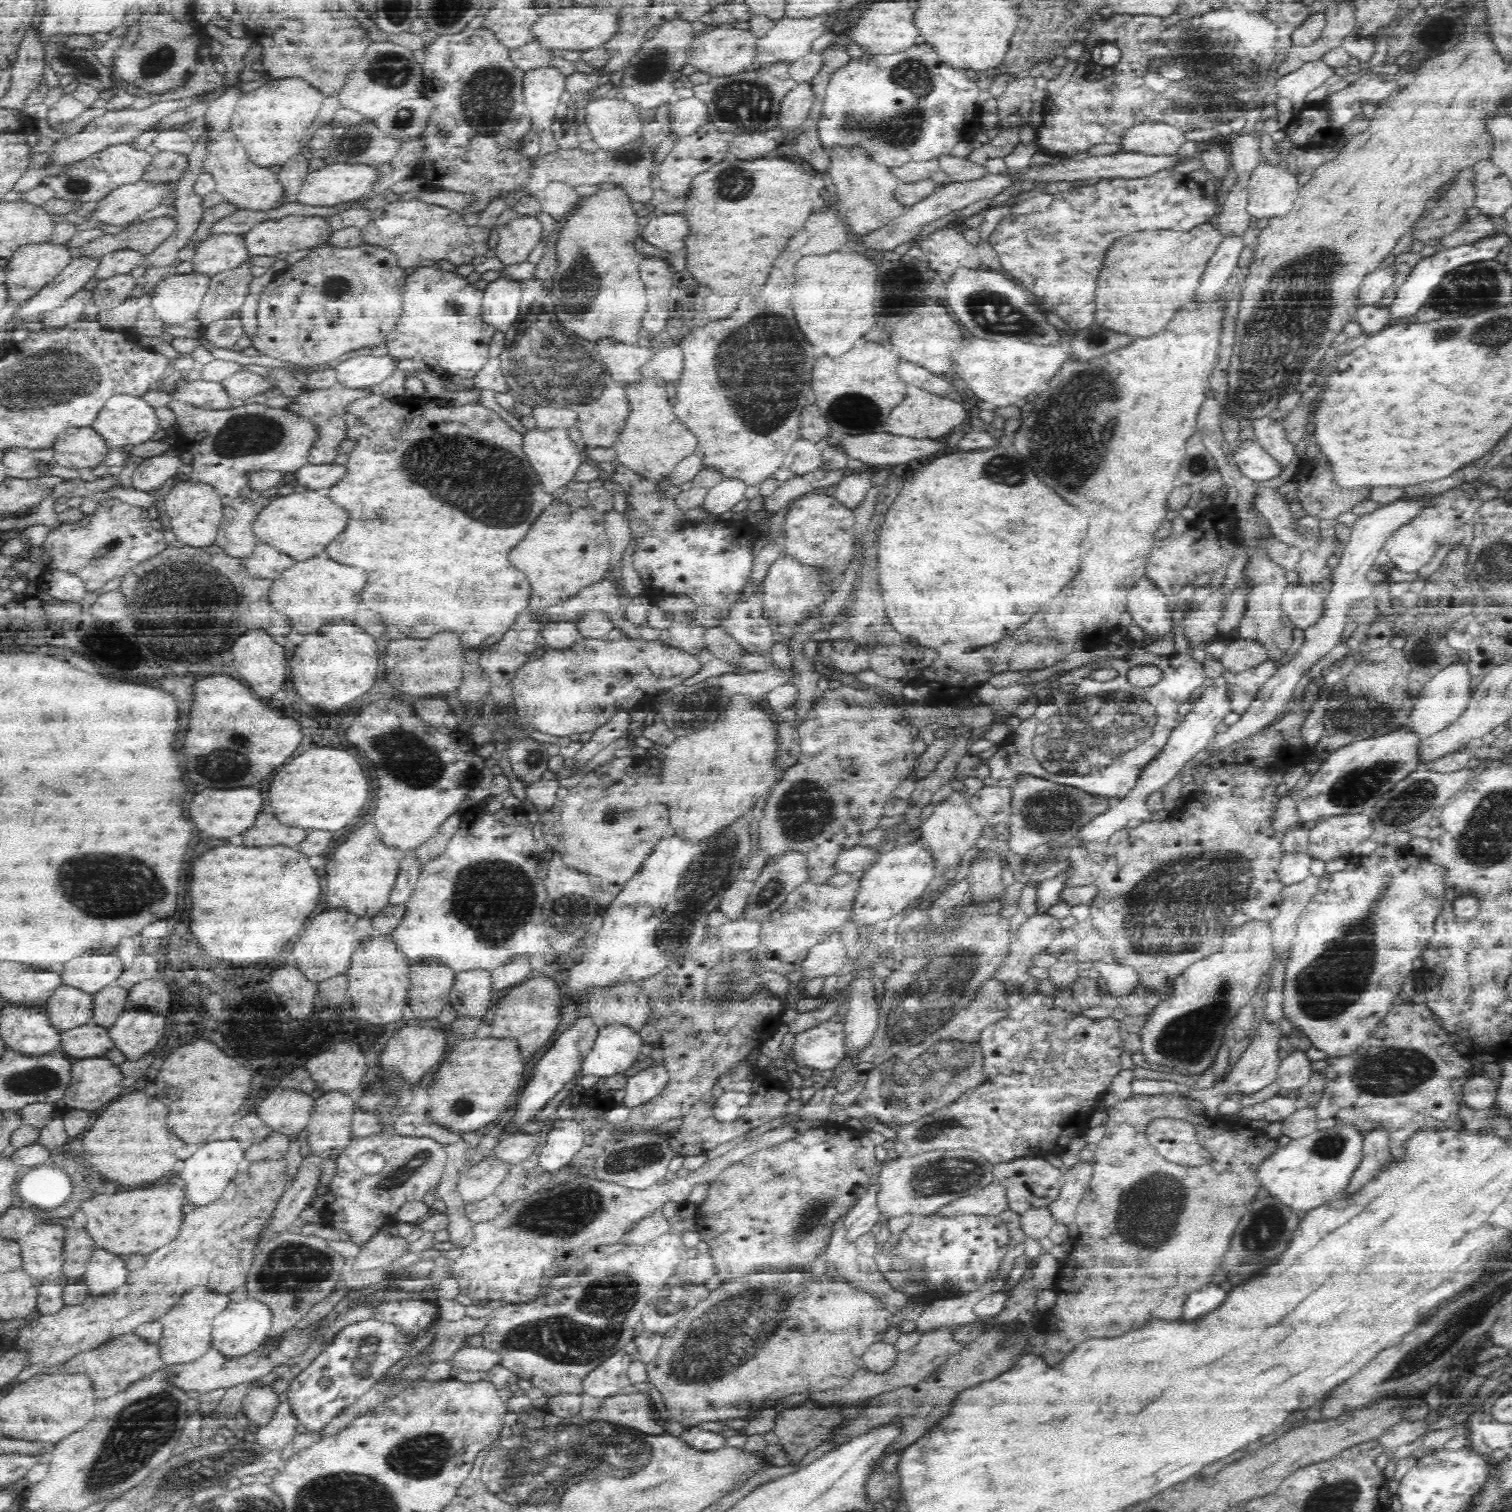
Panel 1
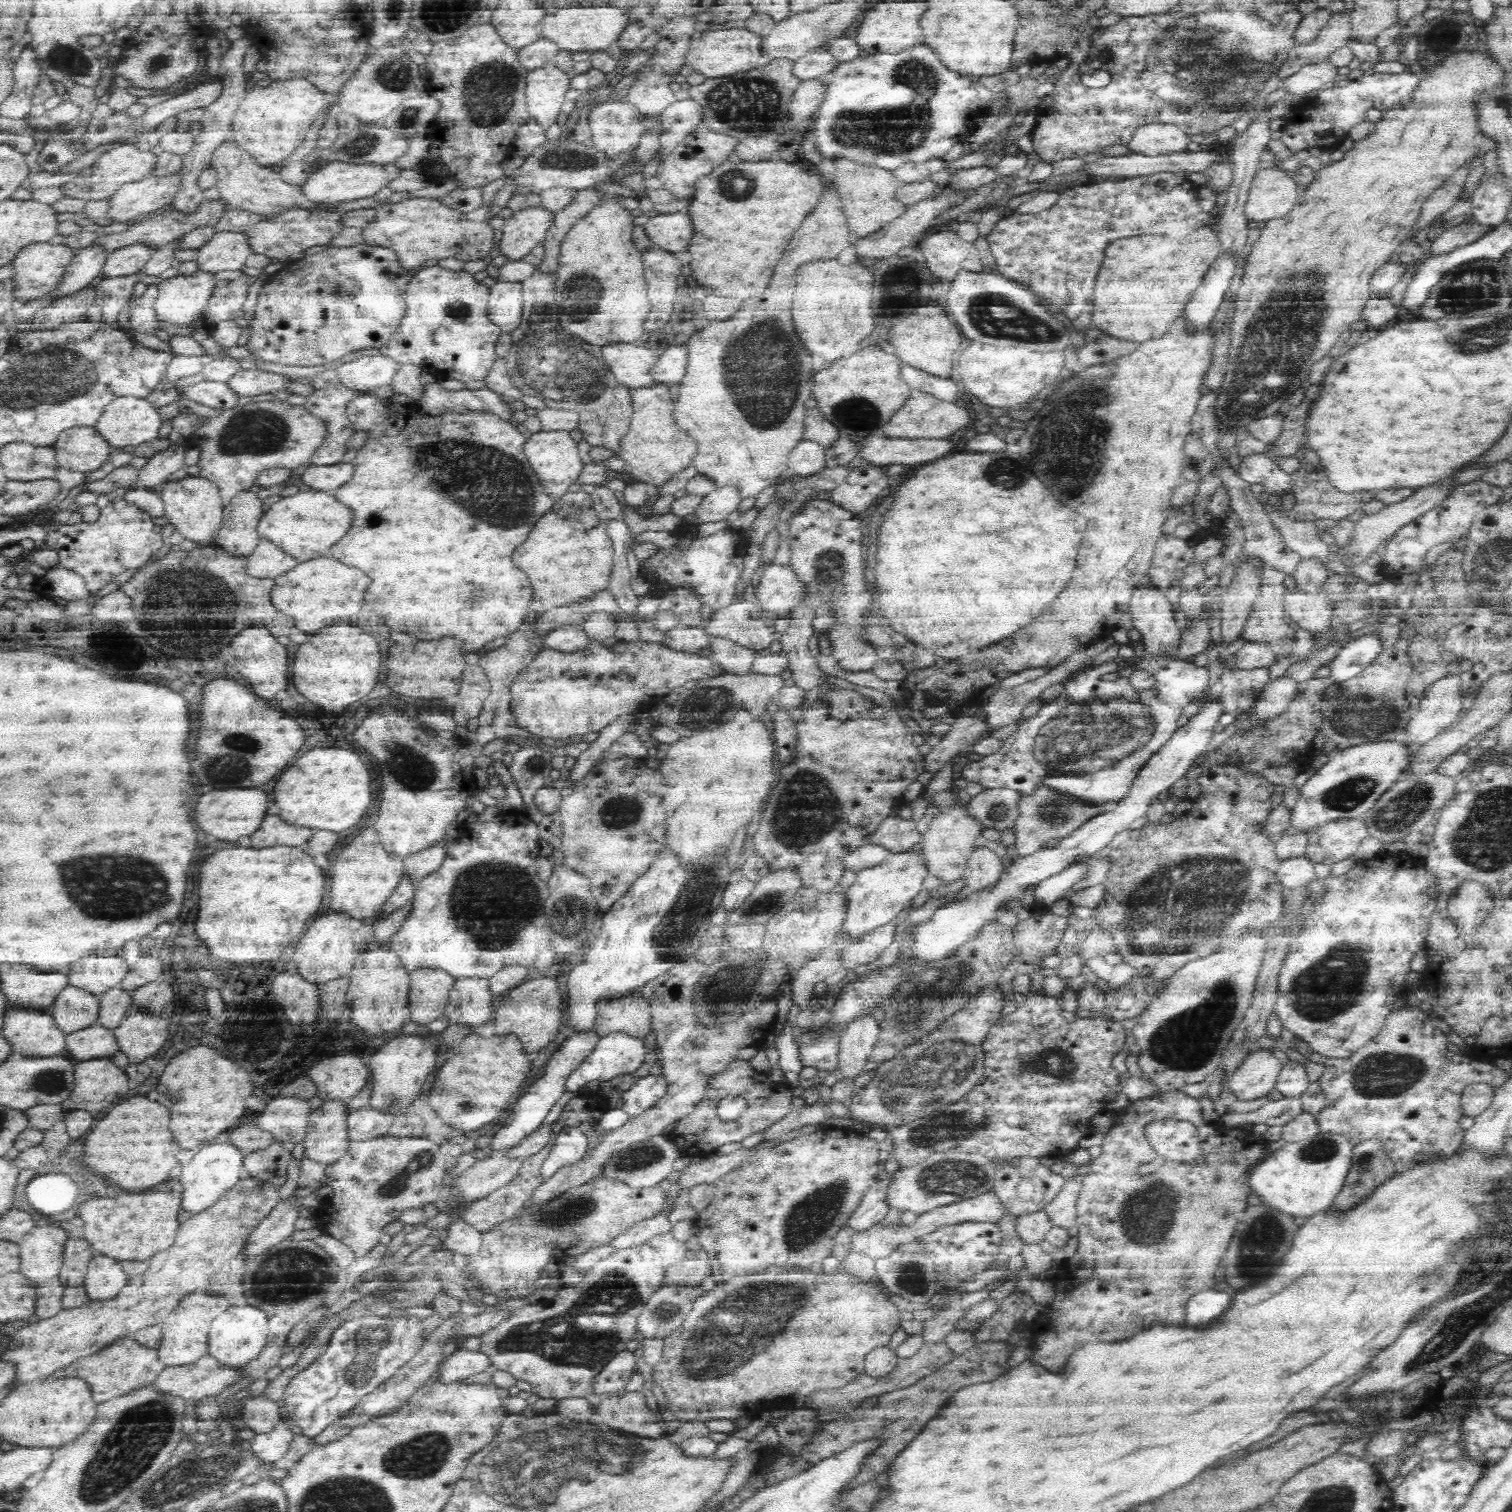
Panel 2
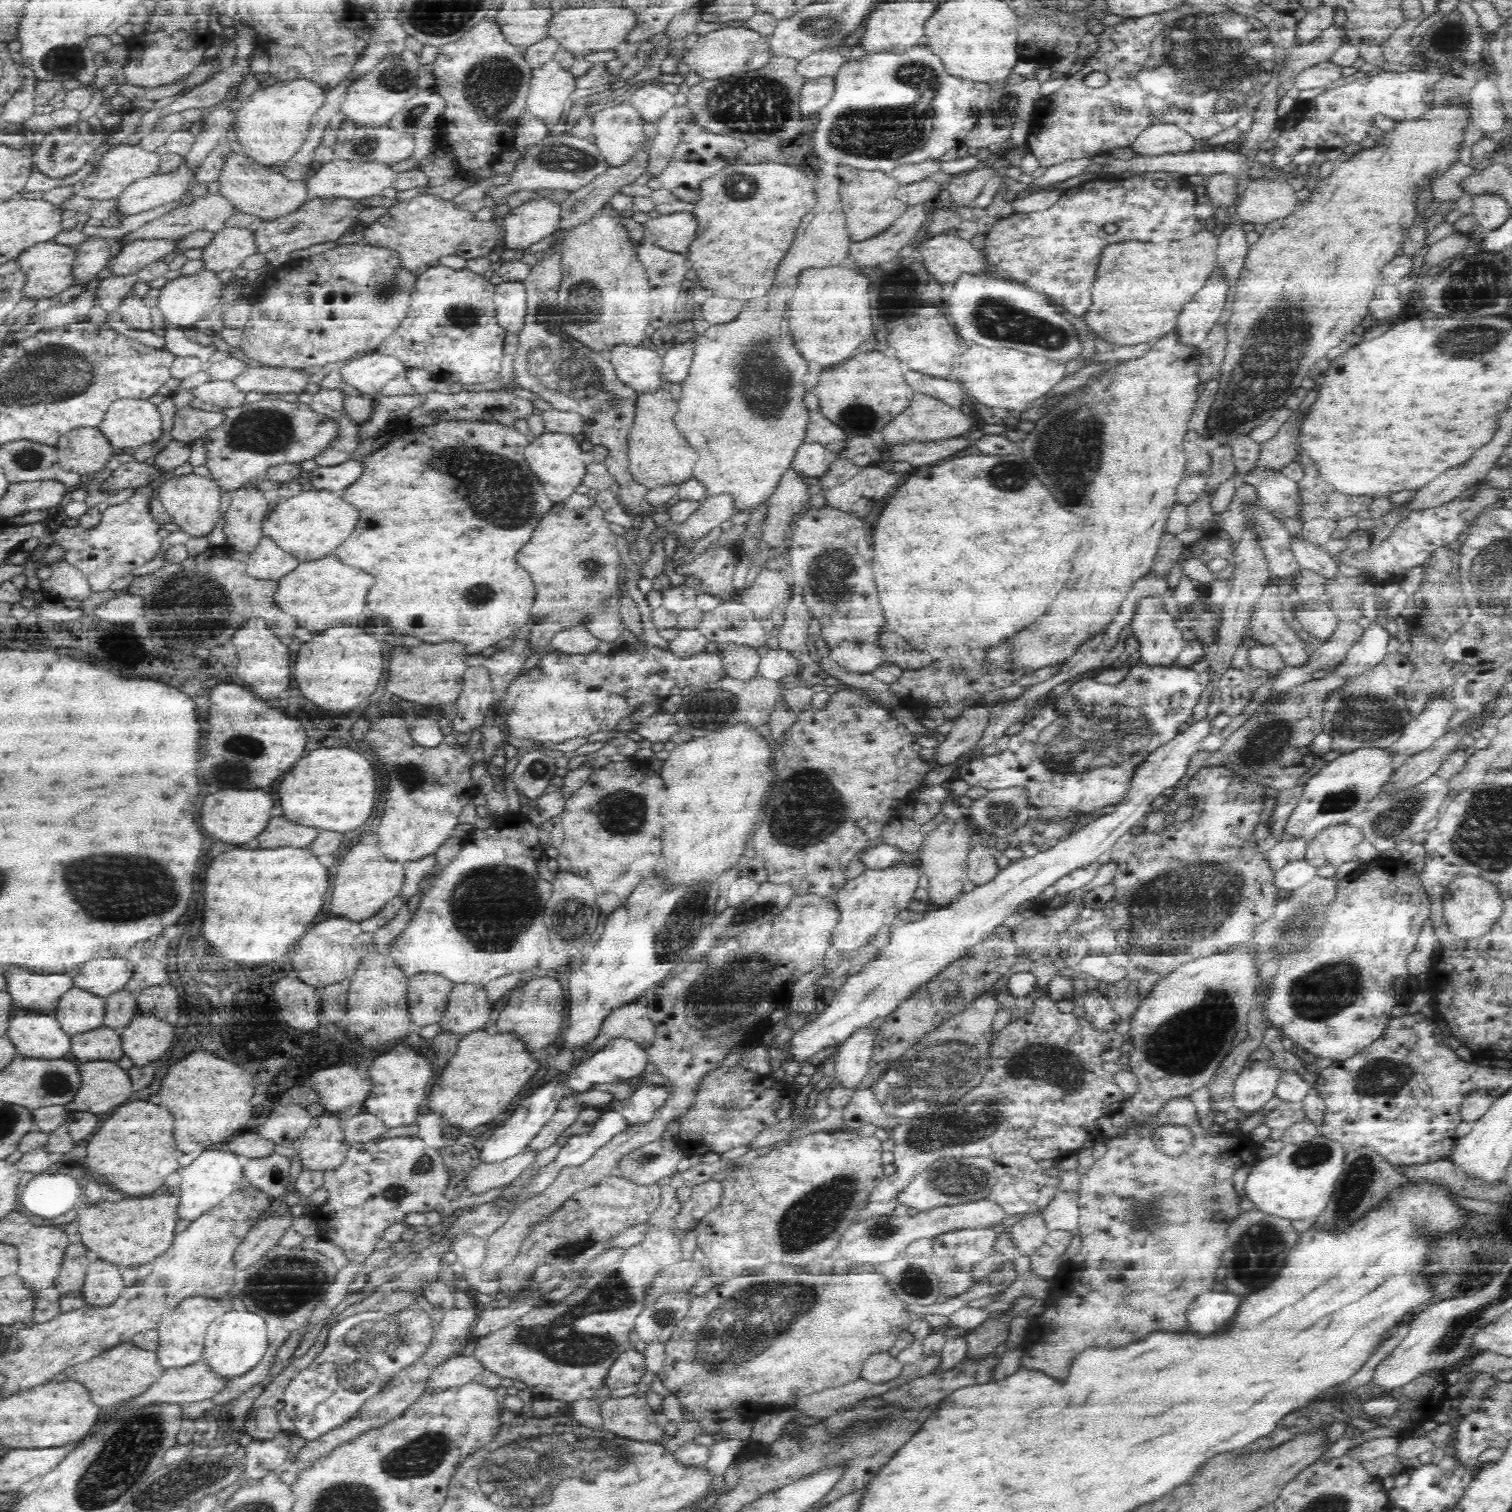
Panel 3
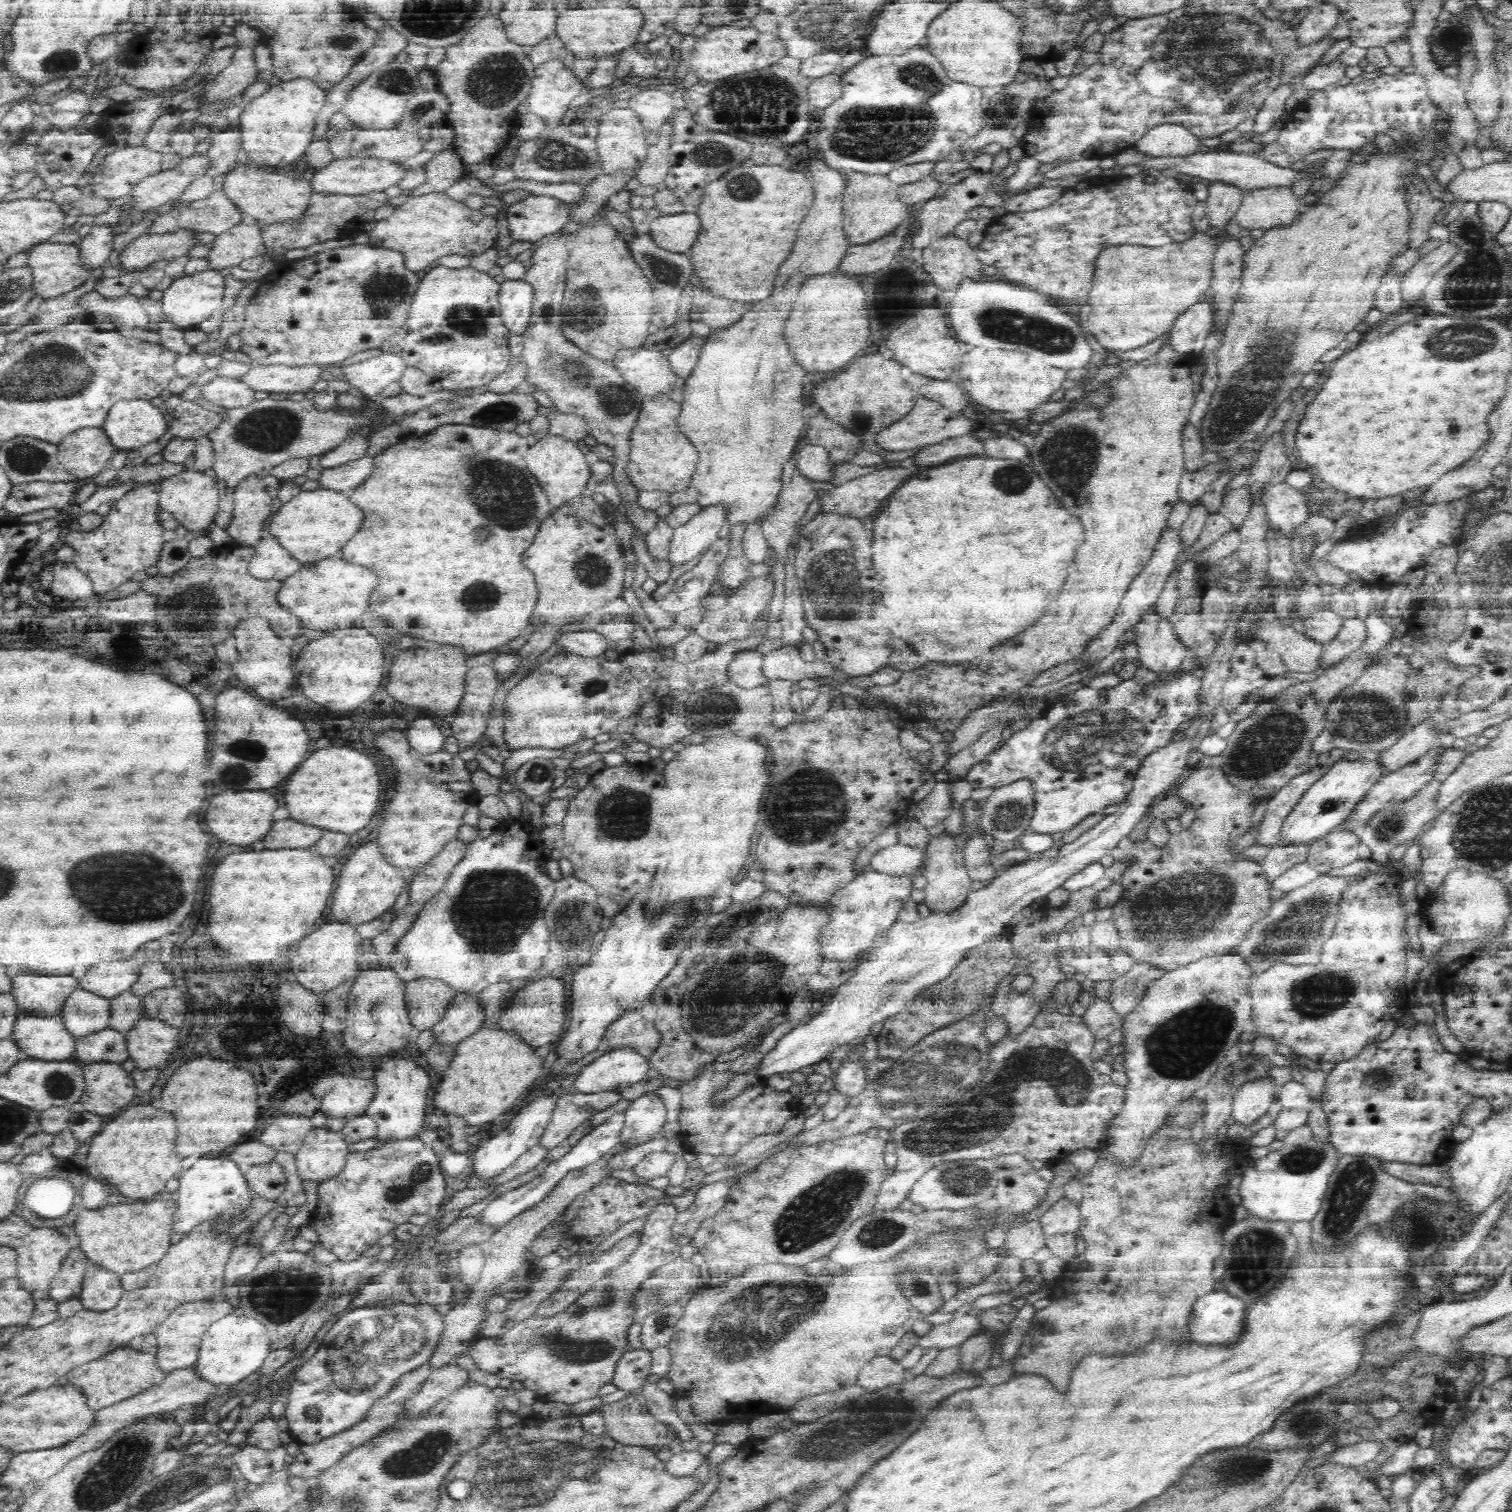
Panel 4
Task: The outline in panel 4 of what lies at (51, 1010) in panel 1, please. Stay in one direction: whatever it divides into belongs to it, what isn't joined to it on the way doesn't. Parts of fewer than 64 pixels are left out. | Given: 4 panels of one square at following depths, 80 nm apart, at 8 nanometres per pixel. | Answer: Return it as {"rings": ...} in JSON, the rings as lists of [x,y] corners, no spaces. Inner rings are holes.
{"rings":[[[78,987],[66,996],[58,1014],[64,1029],[78,1037],[108,1027],[109,1011],[110,999]]]}

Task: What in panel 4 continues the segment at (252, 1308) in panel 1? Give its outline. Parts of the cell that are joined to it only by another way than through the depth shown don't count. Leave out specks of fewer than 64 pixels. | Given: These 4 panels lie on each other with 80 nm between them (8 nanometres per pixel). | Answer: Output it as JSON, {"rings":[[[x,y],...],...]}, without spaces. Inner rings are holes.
{"rings":[[[243,1315],[224,1316],[208,1328],[201,1345],[200,1358],[197,1362],[200,1375],[208,1381],[221,1386],[234,1384],[252,1375],[263,1367],[270,1349],[269,1332],[256,1317]]]}

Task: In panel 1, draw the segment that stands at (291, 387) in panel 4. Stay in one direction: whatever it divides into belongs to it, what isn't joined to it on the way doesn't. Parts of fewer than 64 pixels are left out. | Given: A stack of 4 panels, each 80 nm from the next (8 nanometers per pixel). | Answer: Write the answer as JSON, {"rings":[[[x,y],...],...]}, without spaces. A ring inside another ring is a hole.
{"rings":[[[242,370],[228,376],[220,383],[226,395],[232,400],[242,400],[260,395],[273,387],[270,380],[261,377],[253,371]]]}

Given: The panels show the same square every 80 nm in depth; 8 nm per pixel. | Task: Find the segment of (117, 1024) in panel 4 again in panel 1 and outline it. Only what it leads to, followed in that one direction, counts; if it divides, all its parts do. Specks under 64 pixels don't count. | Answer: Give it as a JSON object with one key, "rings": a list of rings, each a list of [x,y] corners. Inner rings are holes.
{"rings":[[[114,983],[93,993],[92,1014],[89,1022],[108,1028],[116,1020],[116,1016],[128,1007],[127,994],[127,988]]]}

